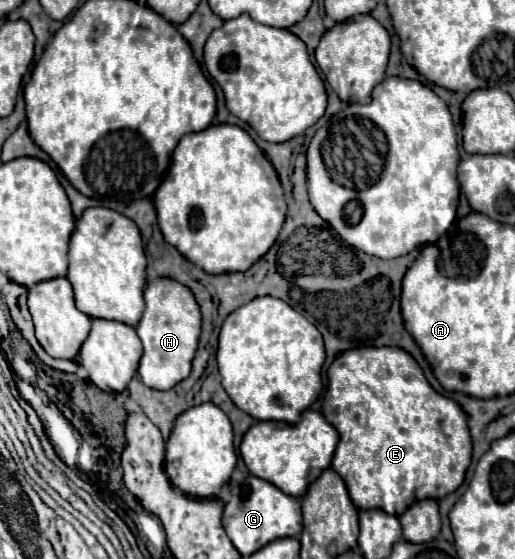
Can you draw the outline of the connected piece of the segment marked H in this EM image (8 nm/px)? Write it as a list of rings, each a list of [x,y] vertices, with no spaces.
[[[167,276],[151,280],[145,286],[145,312],[135,330],[145,348],[137,368],[145,386],[153,390],[169,390],[189,376],[191,360],[201,336],[201,308],[187,286]]]

